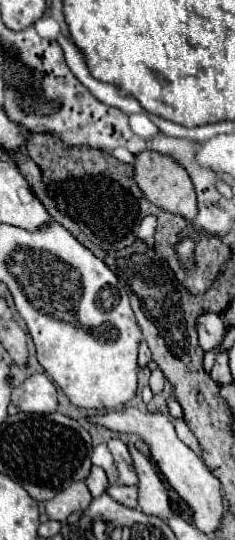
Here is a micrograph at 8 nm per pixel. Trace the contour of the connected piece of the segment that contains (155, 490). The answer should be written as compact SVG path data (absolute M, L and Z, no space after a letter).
M127 443L137 477L139 477L139 507L143 513L147 515L155 515L159 519L167 519L167 515L171 515L171 507L169 507L169 497L167 497L167 489L163 487L153 463L135 449L133 443Z

